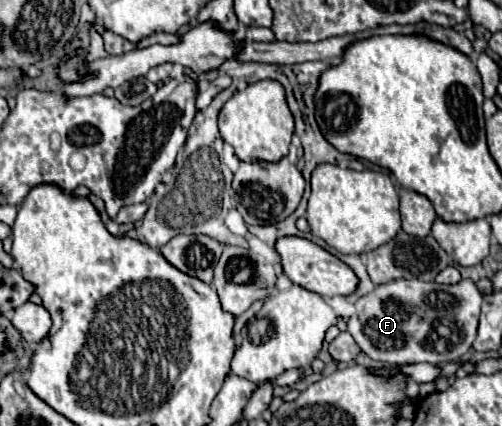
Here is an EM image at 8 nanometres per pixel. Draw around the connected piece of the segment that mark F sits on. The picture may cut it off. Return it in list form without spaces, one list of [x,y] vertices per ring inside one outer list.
[[[397,279],[387,285],[379,285],[369,295],[357,299],[357,311],[349,319],[347,327],[359,349],[381,363],[455,363],[475,341],[481,299],[483,297],[471,279],[461,279],[455,285]]]

